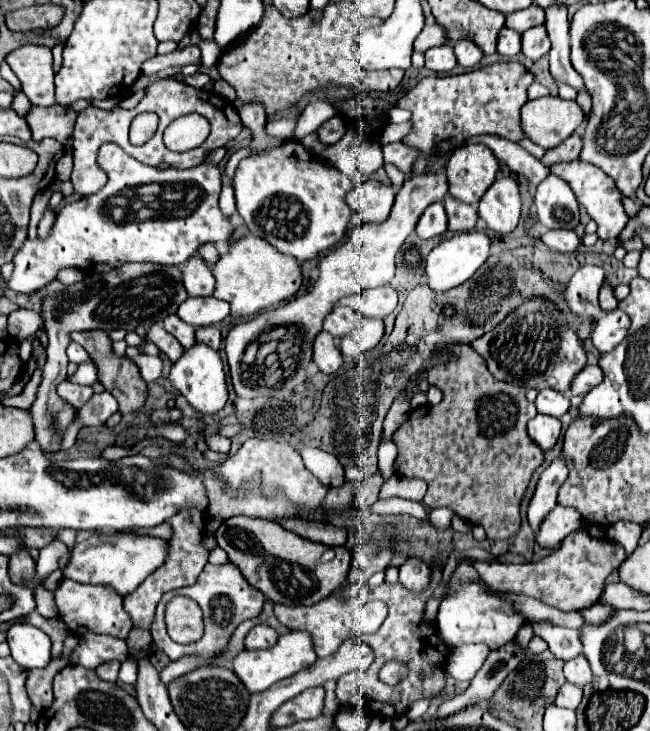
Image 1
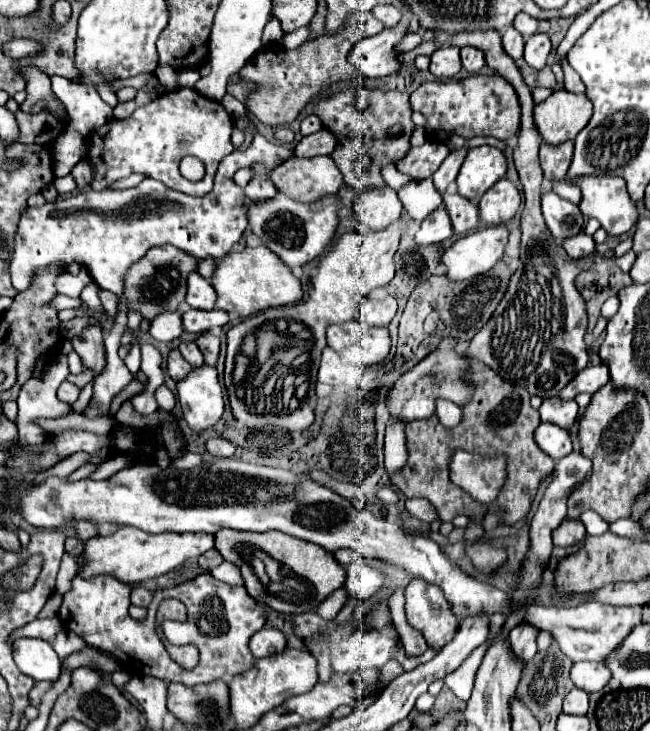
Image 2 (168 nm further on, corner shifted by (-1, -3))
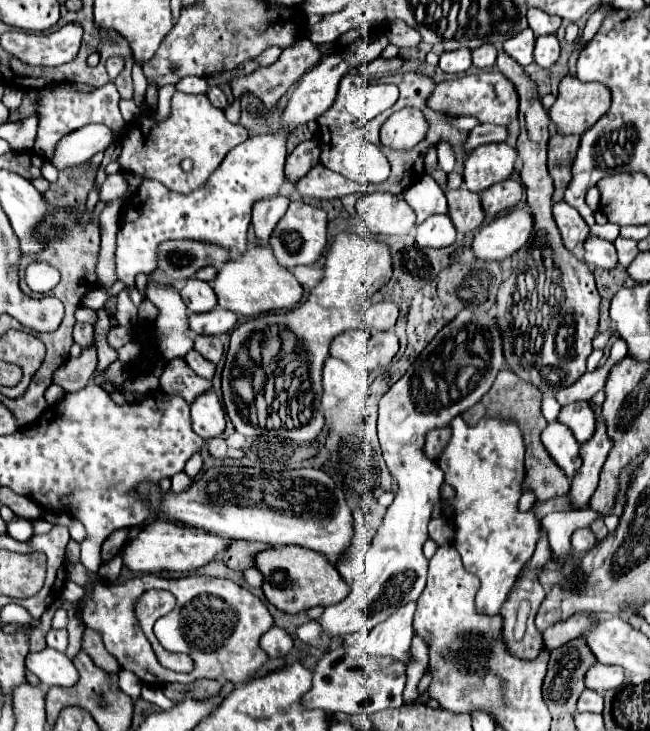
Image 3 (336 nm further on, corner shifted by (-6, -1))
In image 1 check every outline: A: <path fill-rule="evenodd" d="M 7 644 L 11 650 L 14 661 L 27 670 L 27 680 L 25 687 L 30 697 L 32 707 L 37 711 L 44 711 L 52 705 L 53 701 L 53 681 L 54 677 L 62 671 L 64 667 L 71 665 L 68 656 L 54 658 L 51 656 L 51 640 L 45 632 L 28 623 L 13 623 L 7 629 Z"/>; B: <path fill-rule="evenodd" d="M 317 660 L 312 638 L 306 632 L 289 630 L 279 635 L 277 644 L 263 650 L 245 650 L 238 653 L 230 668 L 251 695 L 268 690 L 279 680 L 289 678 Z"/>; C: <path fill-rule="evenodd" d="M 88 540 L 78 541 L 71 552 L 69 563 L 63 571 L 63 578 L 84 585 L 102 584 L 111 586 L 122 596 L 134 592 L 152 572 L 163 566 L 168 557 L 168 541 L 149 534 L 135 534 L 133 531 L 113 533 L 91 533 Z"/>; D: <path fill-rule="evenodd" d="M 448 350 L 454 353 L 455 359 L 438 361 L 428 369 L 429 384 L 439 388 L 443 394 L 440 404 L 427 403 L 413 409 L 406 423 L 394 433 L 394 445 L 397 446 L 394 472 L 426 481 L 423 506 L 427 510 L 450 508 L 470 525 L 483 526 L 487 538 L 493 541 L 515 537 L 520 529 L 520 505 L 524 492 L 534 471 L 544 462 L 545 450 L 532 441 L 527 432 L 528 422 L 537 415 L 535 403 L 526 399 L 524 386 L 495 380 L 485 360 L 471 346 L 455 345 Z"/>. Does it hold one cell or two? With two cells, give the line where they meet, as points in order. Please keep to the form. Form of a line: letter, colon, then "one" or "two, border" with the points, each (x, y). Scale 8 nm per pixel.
A: two, border (53, 657), (44, 667), (33, 668), (27, 671)
B: one
C: one
D: one

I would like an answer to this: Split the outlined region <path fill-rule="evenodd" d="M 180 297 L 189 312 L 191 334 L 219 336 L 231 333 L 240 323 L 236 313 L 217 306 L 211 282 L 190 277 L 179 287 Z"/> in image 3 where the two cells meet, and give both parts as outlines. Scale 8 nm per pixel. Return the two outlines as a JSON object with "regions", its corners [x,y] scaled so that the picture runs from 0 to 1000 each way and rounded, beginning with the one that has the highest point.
{"regions":[[[[292,379],[275,393],[277,406],[291,430],[318,428],[334,419],[334,406],[325,386]]],[[[332,419],[318,428],[291,430],[291,451],[297,458],[337,460],[355,456],[369,439],[363,428]]]]}

